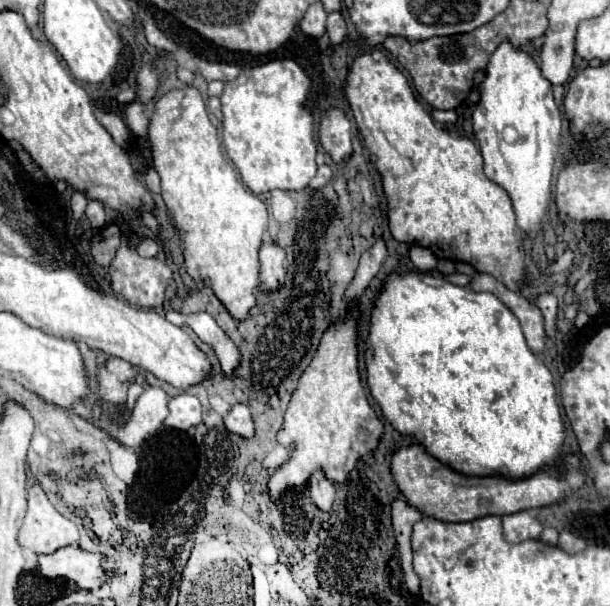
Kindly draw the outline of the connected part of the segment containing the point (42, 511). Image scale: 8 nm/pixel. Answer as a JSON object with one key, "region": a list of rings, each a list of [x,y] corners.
{"region":[[[39,485],[29,487],[29,517],[23,519],[19,529],[19,545],[35,551],[37,555],[47,555],[77,543],[77,525],[57,513]]]}

